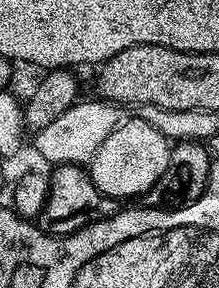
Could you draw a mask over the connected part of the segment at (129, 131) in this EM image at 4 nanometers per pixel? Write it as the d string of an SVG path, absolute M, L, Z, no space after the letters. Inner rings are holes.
M143 118L124 119L106 136L97 154L87 166L88 173L102 197L129 198L143 196L168 169L172 145L156 123Z

